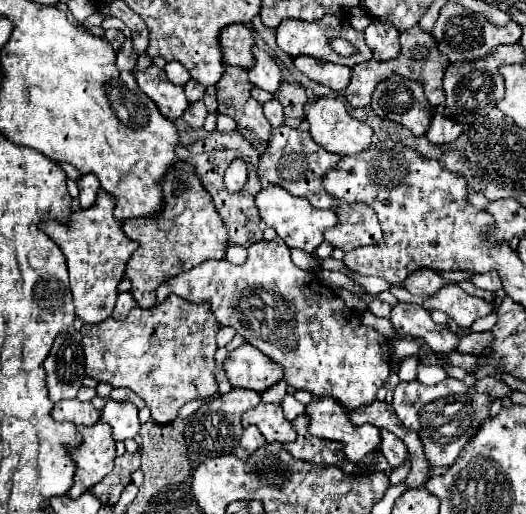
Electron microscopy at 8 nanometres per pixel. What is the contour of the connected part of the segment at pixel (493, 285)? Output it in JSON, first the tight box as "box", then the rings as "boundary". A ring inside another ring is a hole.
{"box":[472,272,500,292],"boundary":[[[486,272],[486,274],[476,274],[472,278],[472,284],[476,288],[482,288],[482,290],[490,290],[490,292],[496,292],[500,290],[500,278],[496,272]]]}

